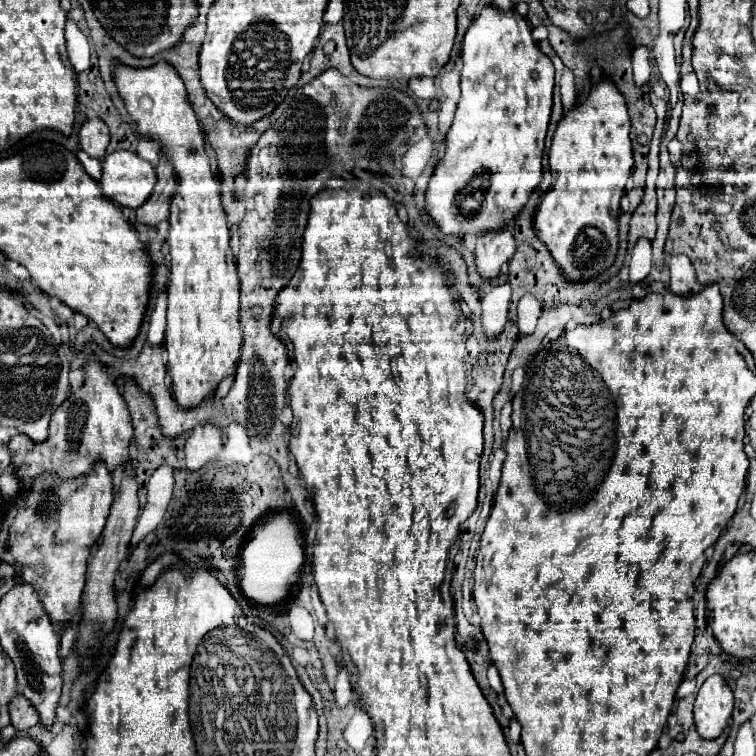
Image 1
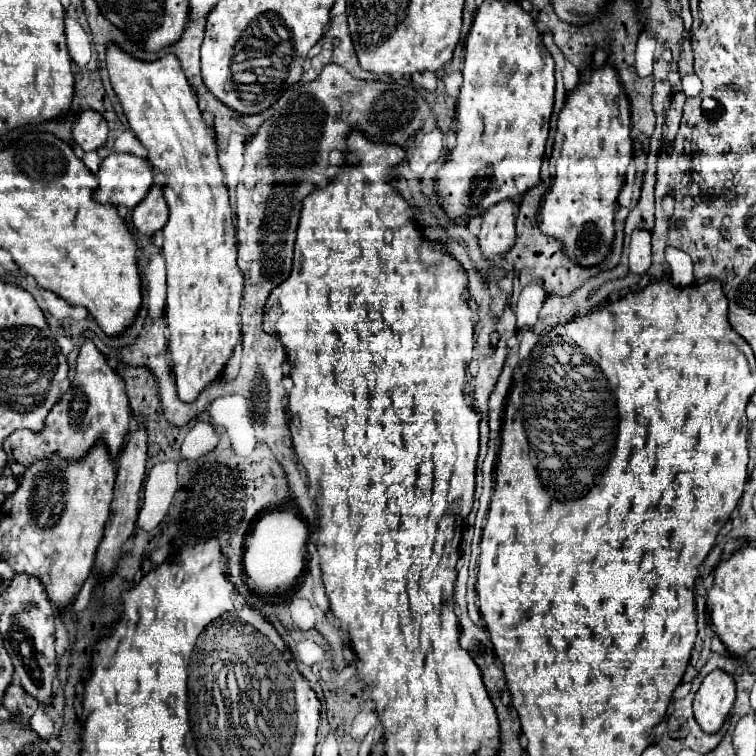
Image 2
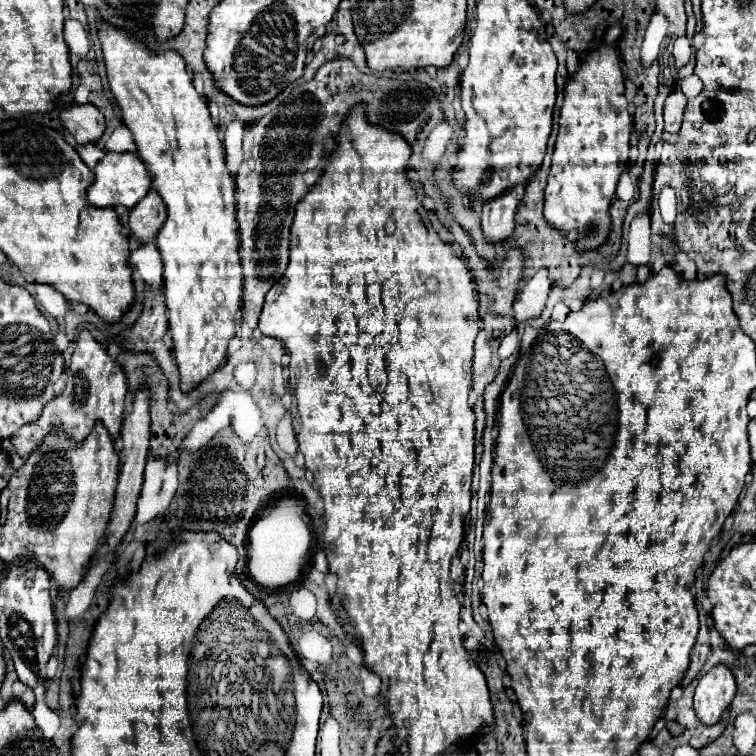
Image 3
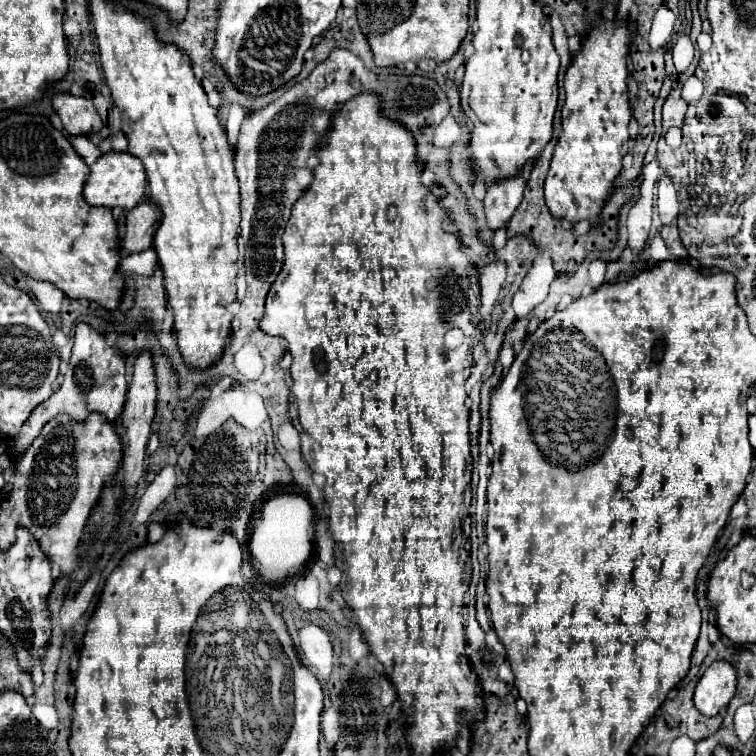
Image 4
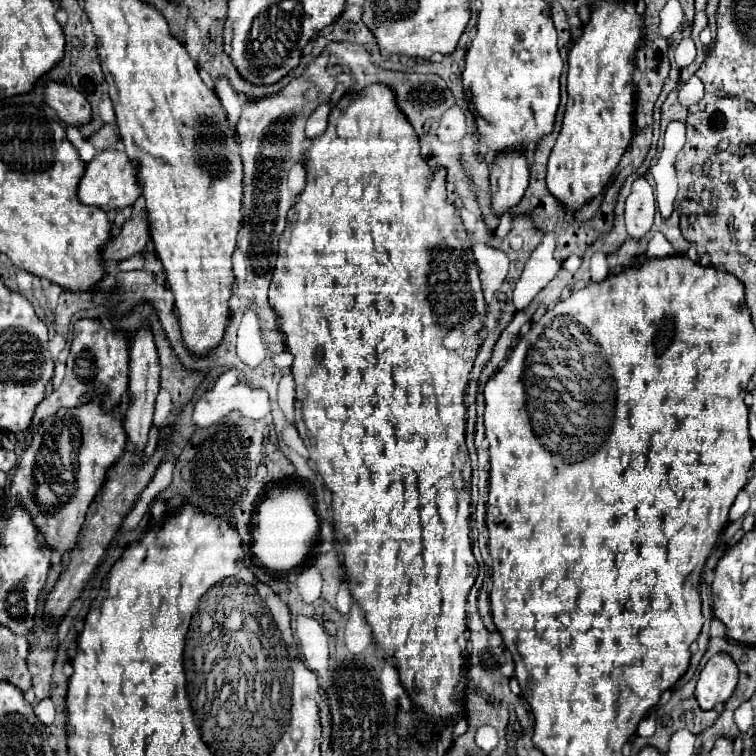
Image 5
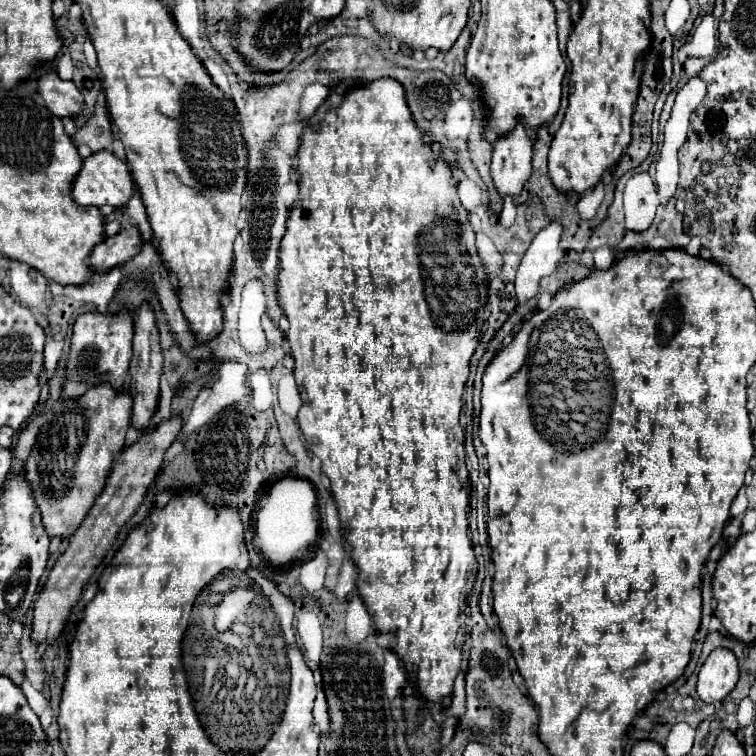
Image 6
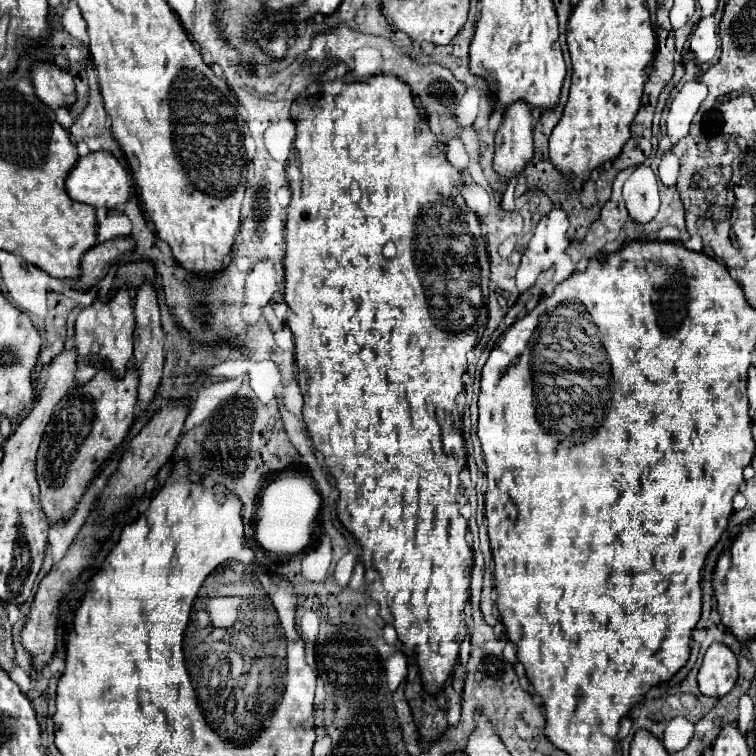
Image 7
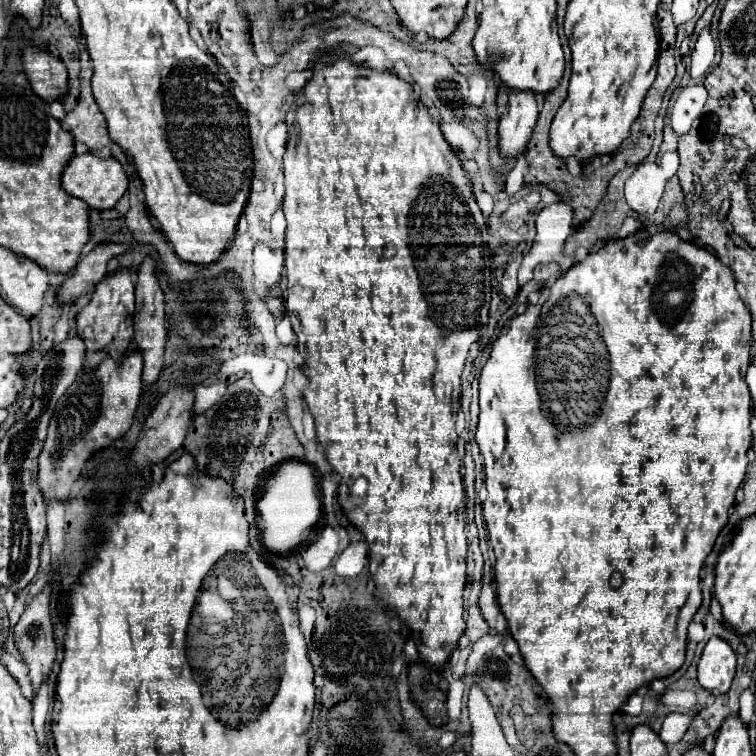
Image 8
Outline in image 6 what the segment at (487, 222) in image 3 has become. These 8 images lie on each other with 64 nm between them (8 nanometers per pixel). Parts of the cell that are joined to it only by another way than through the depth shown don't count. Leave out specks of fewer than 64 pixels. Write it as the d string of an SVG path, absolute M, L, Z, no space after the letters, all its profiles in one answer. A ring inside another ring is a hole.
M516 126L508 136L494 142L490 176L502 198L518 196L530 178L532 142L524 126Z

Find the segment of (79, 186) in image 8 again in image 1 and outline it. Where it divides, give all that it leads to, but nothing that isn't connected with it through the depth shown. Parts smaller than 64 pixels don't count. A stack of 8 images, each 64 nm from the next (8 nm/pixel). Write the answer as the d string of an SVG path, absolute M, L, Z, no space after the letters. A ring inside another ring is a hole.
M116 150L102 162L100 186L114 204L138 208L154 190L156 170L150 162L142 160L136 152Z

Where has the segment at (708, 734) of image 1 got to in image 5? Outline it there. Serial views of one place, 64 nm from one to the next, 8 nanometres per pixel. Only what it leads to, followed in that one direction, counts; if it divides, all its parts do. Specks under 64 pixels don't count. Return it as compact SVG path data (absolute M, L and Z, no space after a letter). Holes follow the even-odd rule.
M716 654L700 672L696 684L696 700L702 710L714 710L724 704L738 682L738 668L728 654Z

